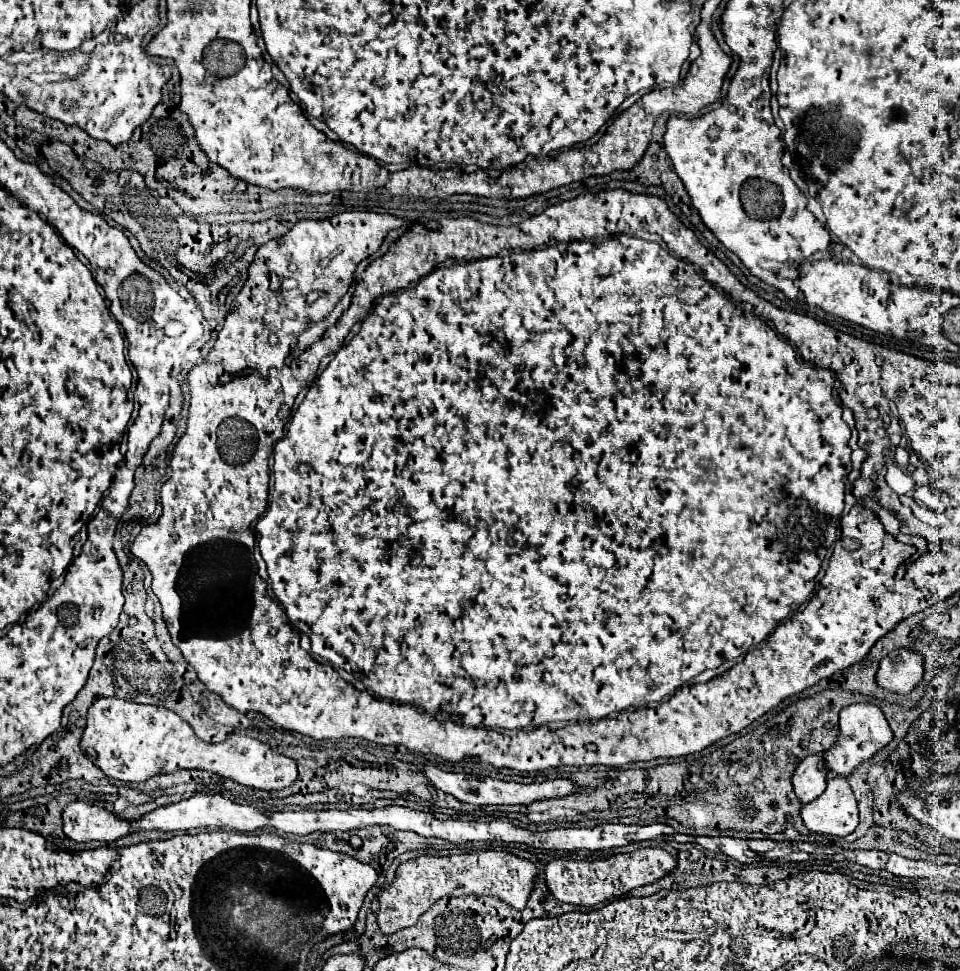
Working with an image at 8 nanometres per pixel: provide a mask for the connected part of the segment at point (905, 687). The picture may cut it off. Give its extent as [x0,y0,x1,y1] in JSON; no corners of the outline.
[876,651,924,693]

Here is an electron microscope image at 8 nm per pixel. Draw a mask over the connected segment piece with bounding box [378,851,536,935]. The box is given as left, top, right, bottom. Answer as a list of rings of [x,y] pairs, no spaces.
[[[480,851],[480,853],[448,855],[448,857],[420,855],[416,859],[404,861],[396,869],[392,885],[378,895],[380,931],[392,935],[400,929],[412,927],[418,921],[418,917],[444,895],[478,893],[478,895],[492,895],[504,899],[508,903],[520,903],[520,899],[526,899],[532,891],[530,889],[532,879],[536,877],[534,869],[536,867],[530,861],[510,855],[506,851]]]

